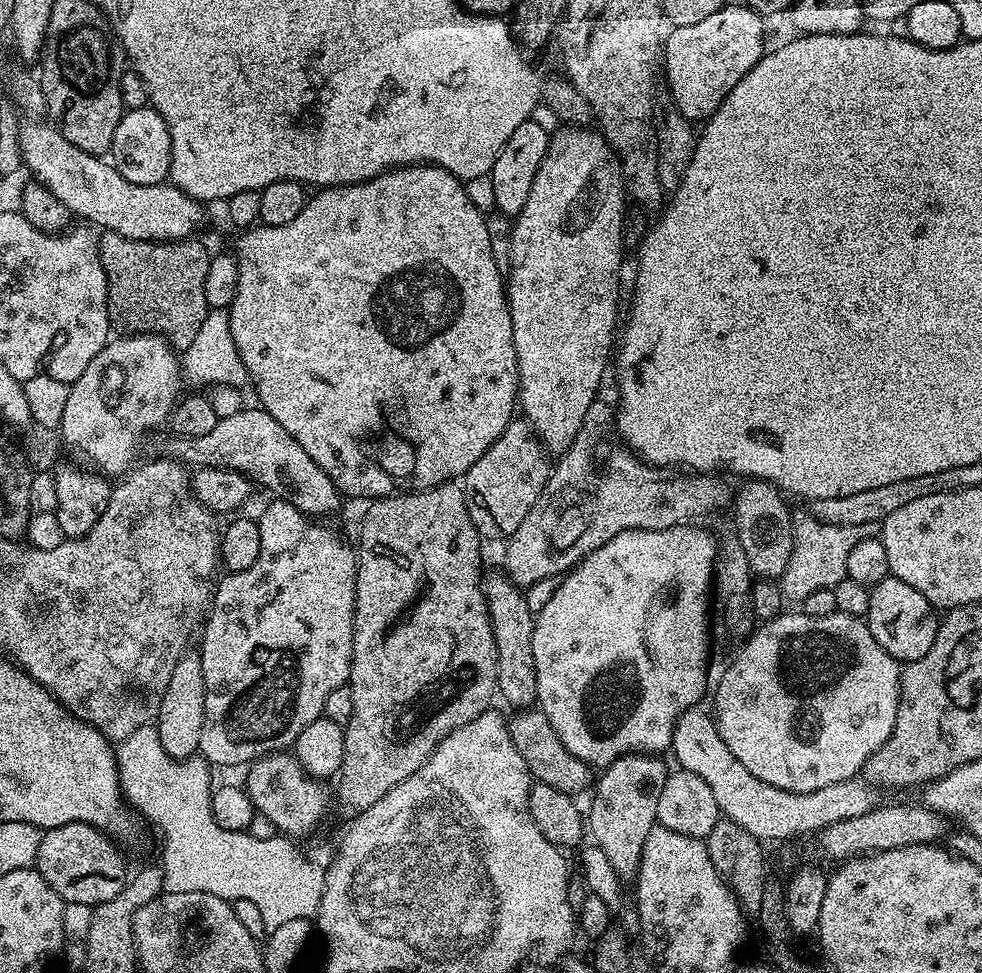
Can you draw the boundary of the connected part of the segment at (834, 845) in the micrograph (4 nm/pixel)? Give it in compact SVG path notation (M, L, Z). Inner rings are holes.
M888 804L872 808L866 814L862 814L858 818L846 818L842 822L834 822L829 828L825 828L819 833L818 840L824 847L824 852L830 859L835 862L843 862L851 860L854 856L862 856L874 852L885 852L886 850L894 850L895 848L905 848L911 844L936 844L948 832L949 821L941 816L939 812L935 812L933 808L917 804Z

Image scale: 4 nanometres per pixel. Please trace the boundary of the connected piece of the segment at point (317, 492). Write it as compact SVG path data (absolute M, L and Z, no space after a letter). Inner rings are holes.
M244 406L240 412L230 417L222 417L210 430L210 434L202 434L202 438L187 440L184 436L169 435L167 455L188 466L196 468L225 468L231 472L241 472L249 480L260 484L273 497L290 502L313 518L324 518L342 503L340 491L326 478L326 473L270 418L270 414L259 406Z

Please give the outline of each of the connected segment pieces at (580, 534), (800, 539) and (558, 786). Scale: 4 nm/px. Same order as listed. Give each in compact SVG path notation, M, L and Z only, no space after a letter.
M598 398L586 410L582 430L578 430L576 440L555 461L548 473L548 481L530 514L522 518L522 526L514 535L507 537L508 549L504 552L503 571L518 586L540 584L551 576L559 577L576 567L585 556L598 546L610 542L614 534L622 534L635 528L662 530L687 525L695 516L704 516L711 508L724 508L733 503L734 488L726 481L709 474L670 474L667 468L658 468L645 462L631 448L615 439L604 440L604 424L611 425L614 420L613 405L608 405L604 398Z
M811 511L796 512L792 518L792 553L790 554L790 562L786 566L783 576L779 577L778 585L783 593L783 599L790 602L802 602L810 594L814 594L814 590L822 590L823 588L835 588L838 582L842 582L846 578L846 561L850 559L850 550L854 550L854 546L858 546L858 542L862 542L862 538L870 538L871 536L879 537L881 525L874 522L865 522L862 526L830 526L826 522L822 522L818 518L814 518Z
M516 710L511 715L508 720L508 733L514 746L518 746L518 754L522 754L528 767L528 773L531 774L535 783L554 786L554 790L562 790L573 798L579 797L579 792L584 792L587 788L589 791L593 787L593 765L574 758L574 754L570 754L570 750L566 750L566 746L562 746L562 738L558 738L554 726L550 726L544 712Z

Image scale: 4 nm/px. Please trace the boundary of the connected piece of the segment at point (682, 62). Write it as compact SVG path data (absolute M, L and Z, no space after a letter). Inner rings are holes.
M725 3L723 8L710 14L710 18L702 18L702 22L675 26L663 41L662 68L664 64L664 76L668 79L666 92L688 120L707 121L718 106L722 106L730 90L734 90L734 86L738 86L744 75L764 57L765 17L740 4Z

